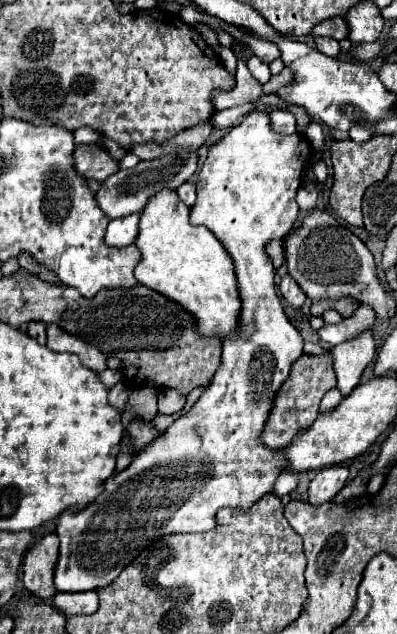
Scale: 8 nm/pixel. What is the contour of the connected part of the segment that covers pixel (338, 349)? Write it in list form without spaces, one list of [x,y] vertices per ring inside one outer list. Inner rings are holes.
[[[363,329],[353,339],[339,343],[331,349],[323,349],[317,344],[305,342],[303,352],[310,355],[329,353],[333,357],[333,369],[337,375],[337,387],[343,395],[349,395],[353,387],[359,385],[359,377],[363,369],[375,359],[375,339],[373,329]]]

